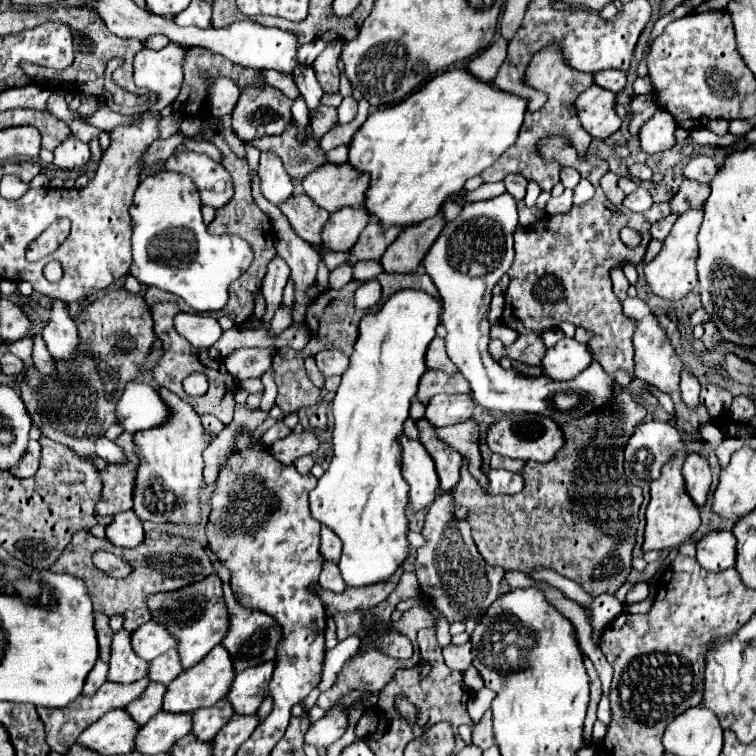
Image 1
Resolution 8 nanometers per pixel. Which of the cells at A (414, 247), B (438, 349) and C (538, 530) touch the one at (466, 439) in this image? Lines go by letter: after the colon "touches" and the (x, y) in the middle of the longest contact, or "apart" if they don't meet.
A: apart
B: apart
C: touches (474, 478)

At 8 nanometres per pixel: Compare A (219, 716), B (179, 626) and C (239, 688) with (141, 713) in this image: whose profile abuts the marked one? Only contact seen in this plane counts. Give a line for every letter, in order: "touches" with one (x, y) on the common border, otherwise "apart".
A: apart
B: apart
C: apart

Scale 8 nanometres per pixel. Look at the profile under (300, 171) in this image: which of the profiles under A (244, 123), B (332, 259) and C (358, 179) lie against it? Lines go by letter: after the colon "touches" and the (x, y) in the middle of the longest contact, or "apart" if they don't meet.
A: touches (272, 135)
B: apart
C: touches (312, 170)

